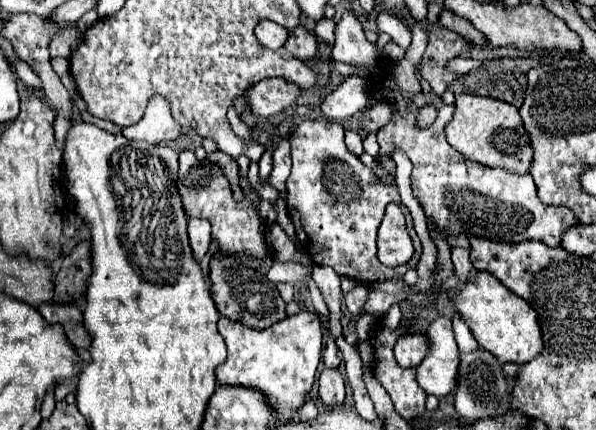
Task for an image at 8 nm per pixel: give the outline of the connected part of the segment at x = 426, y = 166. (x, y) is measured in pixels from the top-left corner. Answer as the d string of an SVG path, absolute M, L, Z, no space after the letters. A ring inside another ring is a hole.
M380 55L378 59L378 65L376 65L376 73L374 77L368 81L370 85L370 95L374 95L376 99L388 103L392 109L394 109L394 115L390 119L388 125L384 125L380 131L378 131L378 143L380 143L380 155L376 157L376 179L378 183L394 183L394 175L388 173L384 167L382 167L382 157L392 157L392 151L400 149L408 155L408 159L412 161L413 170L410 177L410 187L412 187L412 193L414 197L418 199L420 207L424 209L424 215L428 221L432 221L436 225L436 233L446 239L448 235L460 235L464 233L466 237L478 237L478 239L494 239L494 241L502 241L502 243L522 243L522 241L530 241L530 239L536 239L536 241L542 241L546 243L548 247L558 247L560 245L560 237L562 233L576 225L576 219L574 219L574 213L566 207L552 207L552 205L546 205L538 199L536 195L536 185L532 181L530 175L520 175L520 173L510 173L506 169L490 169L490 167L484 167L484 165L478 165L476 161L470 161L466 157L462 157L462 153L454 151L450 147L450 143L446 141L446 135L444 135L444 125L452 119L452 113L454 113L454 105L446 105L442 101L440 95L436 93L414 93L410 99L398 89L396 85L396 79L394 79L394 61L386 55ZM424 103L434 103L438 107L438 119L428 127L428 129L416 129L414 121L416 121L416 113L418 109L424 105Z

